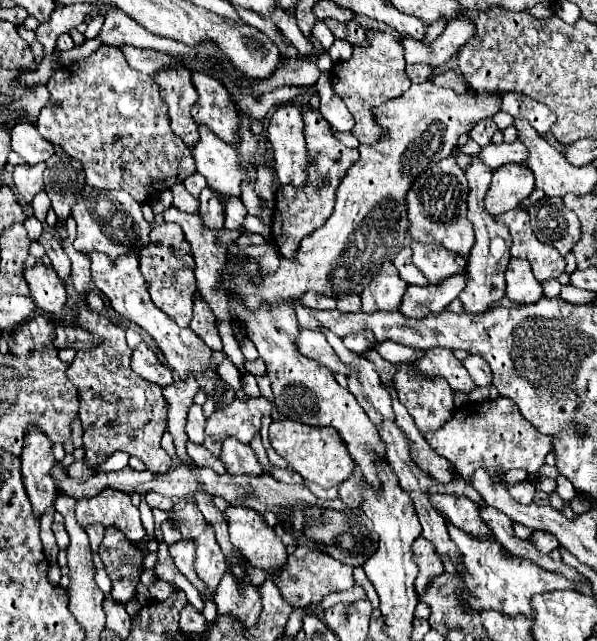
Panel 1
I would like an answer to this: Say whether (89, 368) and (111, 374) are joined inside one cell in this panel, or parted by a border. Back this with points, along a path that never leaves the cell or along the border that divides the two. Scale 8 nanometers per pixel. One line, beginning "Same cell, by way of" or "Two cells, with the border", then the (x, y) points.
Same cell, by way of (100, 371)

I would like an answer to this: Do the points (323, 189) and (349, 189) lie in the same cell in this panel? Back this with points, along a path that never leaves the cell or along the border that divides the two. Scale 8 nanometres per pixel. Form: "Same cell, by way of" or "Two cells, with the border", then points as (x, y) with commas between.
Two cells, with the border (302, 240), (313, 234), (318, 228), (324, 226), (326, 220), (332, 215), (335, 206), (336, 190), (342, 183), (346, 172), (358, 160), (358, 149)

